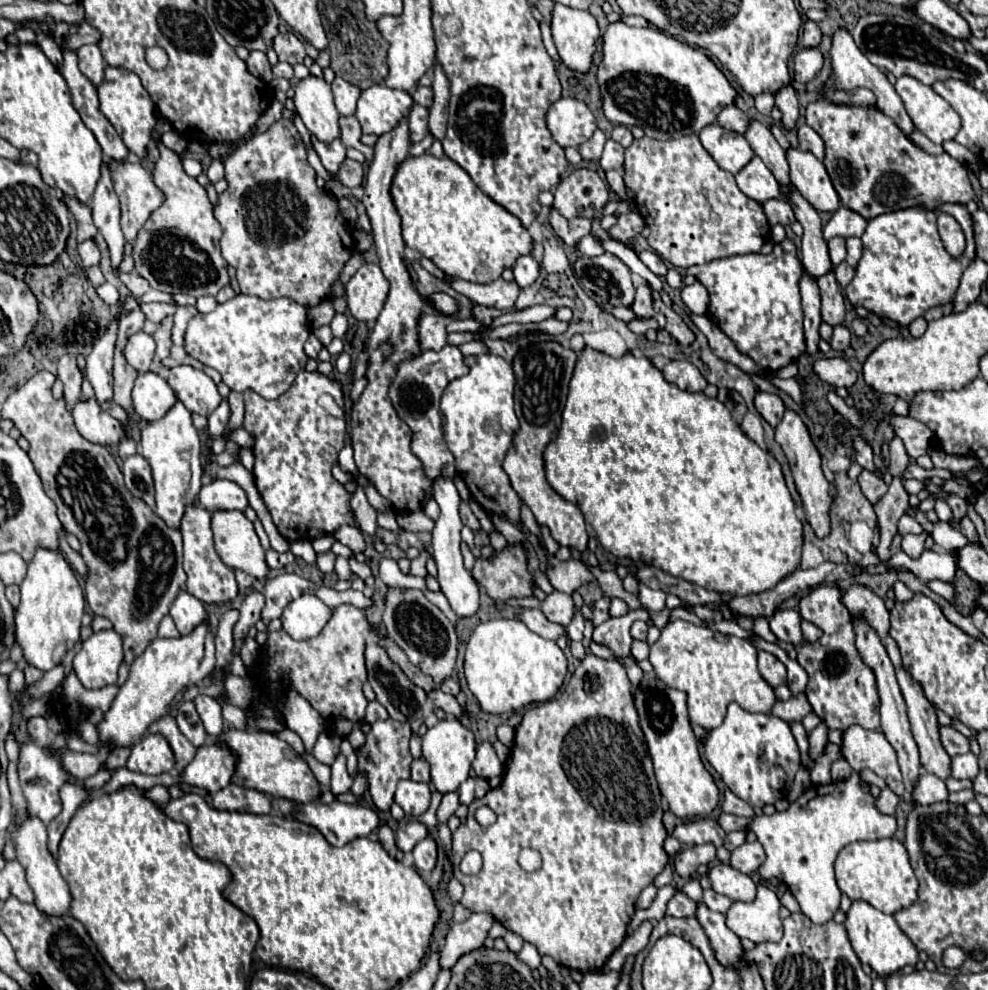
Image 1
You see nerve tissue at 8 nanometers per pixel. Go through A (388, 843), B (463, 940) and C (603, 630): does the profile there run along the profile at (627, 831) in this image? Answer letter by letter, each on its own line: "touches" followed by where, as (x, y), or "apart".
A: apart
B: touches (484, 912)
C: touches (624, 670)

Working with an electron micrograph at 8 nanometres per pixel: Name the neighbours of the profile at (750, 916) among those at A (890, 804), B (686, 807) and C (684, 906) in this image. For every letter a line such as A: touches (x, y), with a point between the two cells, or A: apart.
A: apart
B: apart
C: apart

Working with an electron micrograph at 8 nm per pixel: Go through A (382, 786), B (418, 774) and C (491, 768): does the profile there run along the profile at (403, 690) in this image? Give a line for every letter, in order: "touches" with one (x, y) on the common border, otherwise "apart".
A: touches (398, 720)
B: apart
C: apart

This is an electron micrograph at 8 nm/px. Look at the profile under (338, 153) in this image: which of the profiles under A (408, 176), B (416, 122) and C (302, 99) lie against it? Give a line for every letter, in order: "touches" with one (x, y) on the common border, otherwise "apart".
A: apart
B: apart
C: touches (322, 140)

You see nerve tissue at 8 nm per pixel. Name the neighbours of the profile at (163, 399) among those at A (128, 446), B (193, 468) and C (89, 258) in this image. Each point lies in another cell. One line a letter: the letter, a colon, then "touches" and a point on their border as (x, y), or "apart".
A: apart
B: touches (163, 415)
C: apart

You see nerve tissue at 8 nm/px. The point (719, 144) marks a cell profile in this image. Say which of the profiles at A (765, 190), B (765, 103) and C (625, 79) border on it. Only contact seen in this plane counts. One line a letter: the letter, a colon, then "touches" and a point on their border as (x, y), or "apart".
A: touches (745, 165)
B: apart
C: touches (705, 126)

